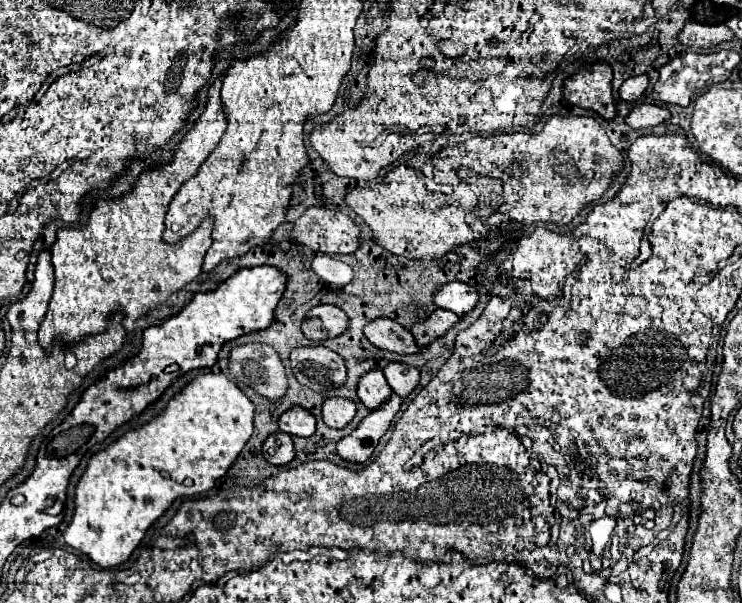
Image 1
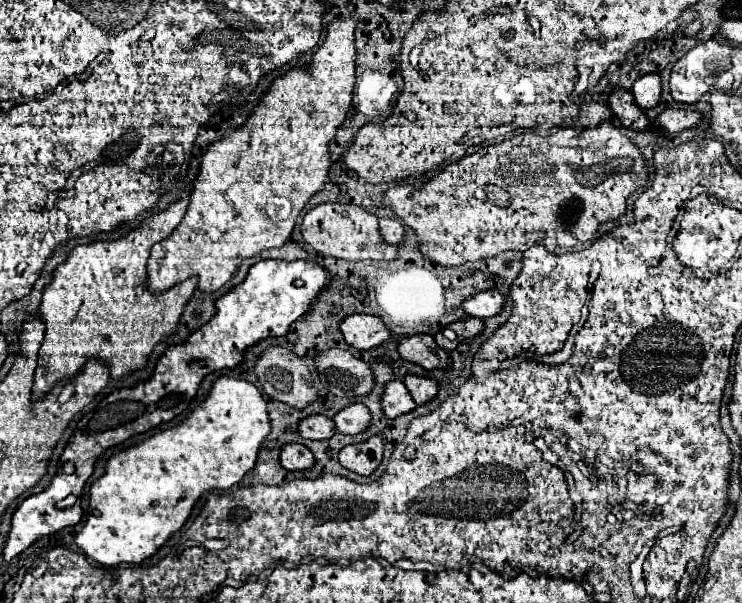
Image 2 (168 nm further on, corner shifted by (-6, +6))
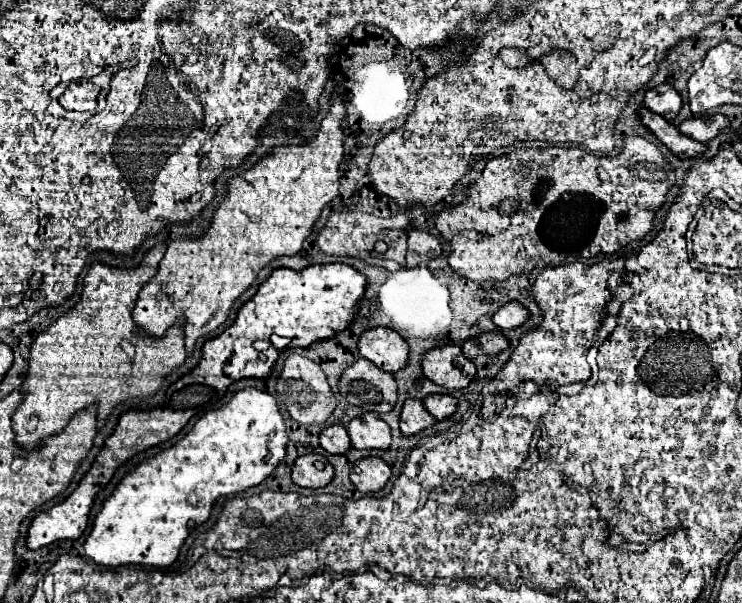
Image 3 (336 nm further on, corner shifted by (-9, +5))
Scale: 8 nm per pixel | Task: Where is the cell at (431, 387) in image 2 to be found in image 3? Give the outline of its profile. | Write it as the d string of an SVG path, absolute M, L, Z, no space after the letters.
M431 395L423 401L425 409L439 421L451 417L457 411L457 399L453 395Z

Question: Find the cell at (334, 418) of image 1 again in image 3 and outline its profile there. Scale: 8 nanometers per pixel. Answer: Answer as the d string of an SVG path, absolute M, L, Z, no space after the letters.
M363 413L355 417L349 427L349 437L355 449L383 449L391 447L391 429L385 421L371 413Z

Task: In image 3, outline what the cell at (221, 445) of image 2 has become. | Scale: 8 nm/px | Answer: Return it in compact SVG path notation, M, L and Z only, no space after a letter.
M253 387L235 393L229 405L205 413L177 445L161 451L149 461L143 461L125 475L95 517L93 529L83 543L85 555L110 569L128 565L167 567L167 559L177 561L181 545L189 537L189 521L203 525L221 495L235 495L263 483L277 469L277 465L283 463L287 441L285 421L273 395Z

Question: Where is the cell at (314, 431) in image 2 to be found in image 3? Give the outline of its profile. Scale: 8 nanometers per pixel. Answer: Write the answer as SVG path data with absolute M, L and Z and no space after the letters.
M331 425L321 433L321 447L331 455L345 455L351 449L351 439L343 425Z

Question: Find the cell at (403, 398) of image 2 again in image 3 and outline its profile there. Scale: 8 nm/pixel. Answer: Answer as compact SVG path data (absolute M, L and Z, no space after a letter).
M407 401L401 413L401 431L409 437L415 435L427 427L433 427L437 421L427 413L421 401Z

